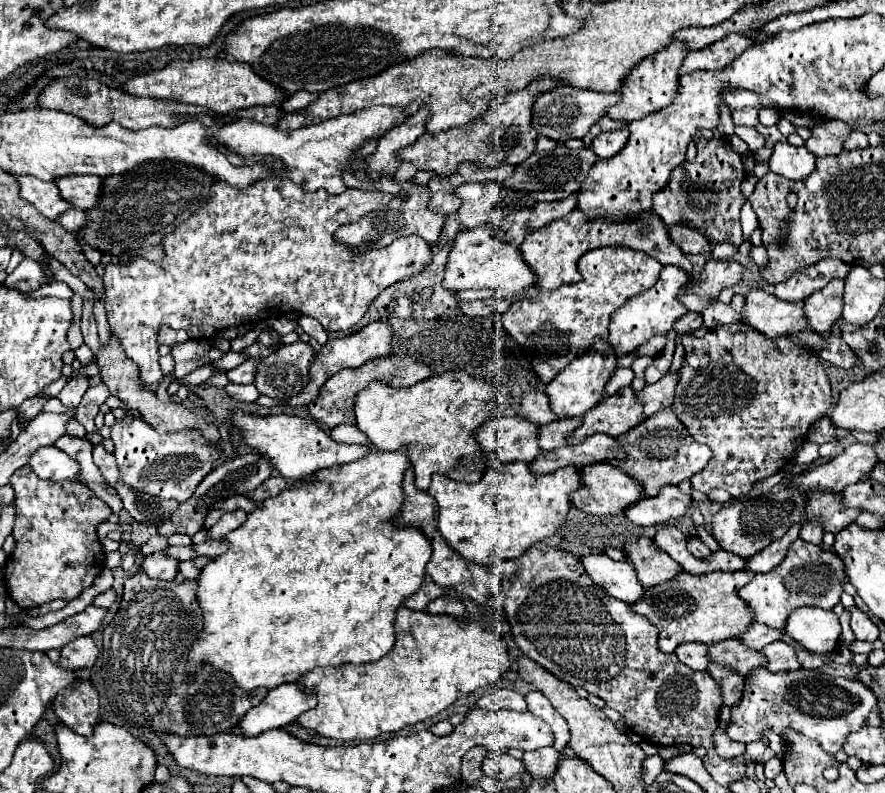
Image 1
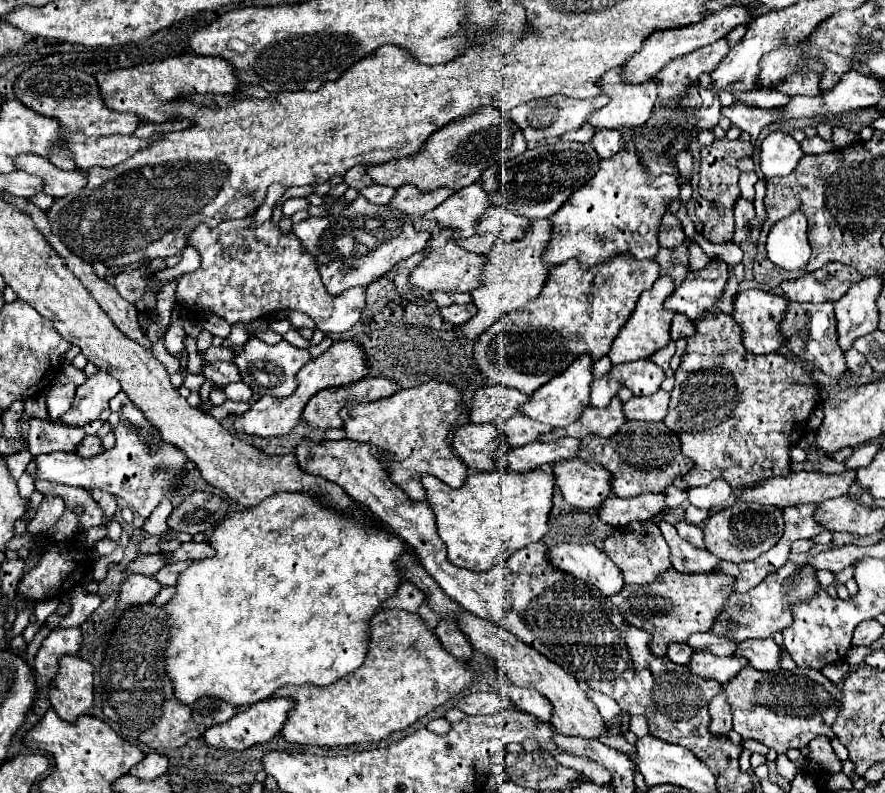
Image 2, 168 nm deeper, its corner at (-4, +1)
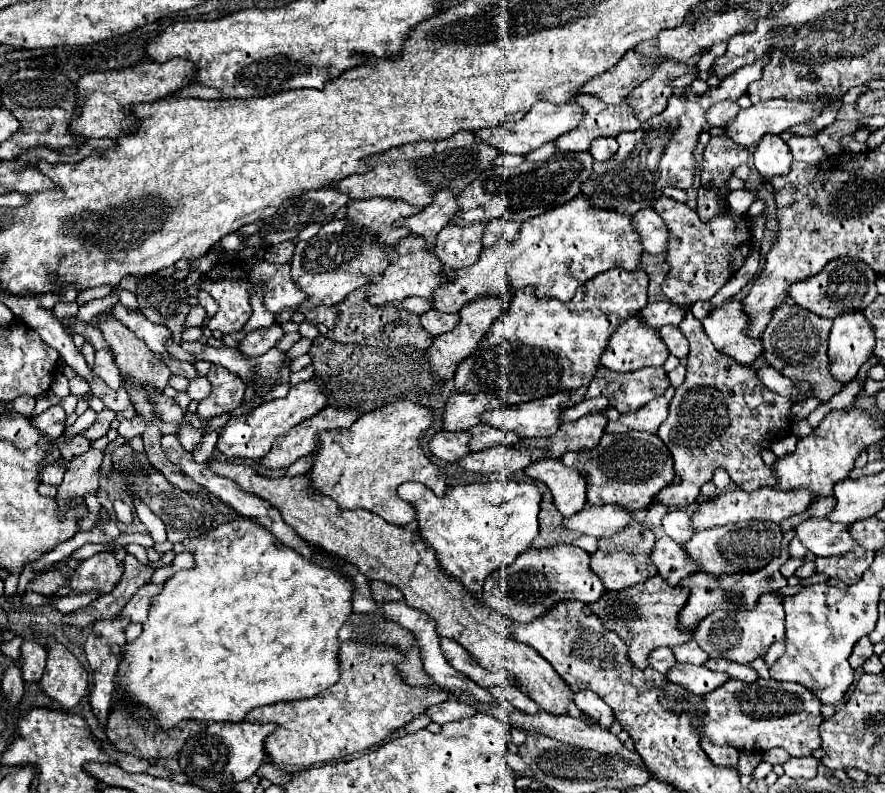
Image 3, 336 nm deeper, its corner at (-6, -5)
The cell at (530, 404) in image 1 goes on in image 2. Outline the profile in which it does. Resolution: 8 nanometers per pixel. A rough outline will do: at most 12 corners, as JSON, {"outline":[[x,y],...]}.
{"outline":[[505,385],[475,391],[469,423],[511,417],[529,395]]}

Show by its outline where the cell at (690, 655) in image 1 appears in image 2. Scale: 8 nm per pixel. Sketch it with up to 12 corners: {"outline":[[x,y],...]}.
{"outline":[[669,643],[665,657],[687,665],[693,649],[685,643]]}

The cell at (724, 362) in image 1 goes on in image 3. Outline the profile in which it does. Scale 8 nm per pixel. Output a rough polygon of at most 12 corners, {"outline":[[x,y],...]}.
{"outline":[[685,315],[687,375],[657,431],[691,505],[719,467],[775,487],[761,451],[791,433],[793,403],[715,351]]}

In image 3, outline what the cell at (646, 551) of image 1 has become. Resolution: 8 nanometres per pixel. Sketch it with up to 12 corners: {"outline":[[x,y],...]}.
{"outline":[[631,523],[599,539],[591,569],[609,591],[657,575],[653,531]]}

